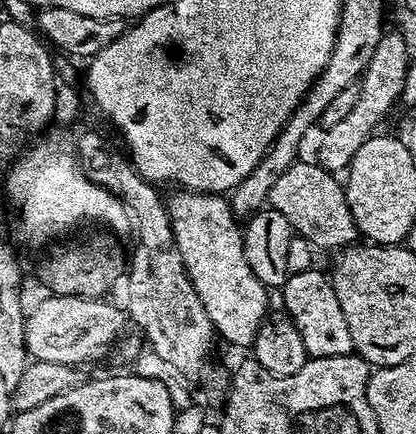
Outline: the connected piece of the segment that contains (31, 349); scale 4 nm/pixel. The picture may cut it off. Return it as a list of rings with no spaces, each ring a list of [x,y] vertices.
[[[48,295],[40,305],[33,306],[34,319],[26,326],[26,347],[33,360],[69,365],[89,365],[105,354],[123,336],[122,328],[128,325],[123,310],[110,301],[99,298]]]

